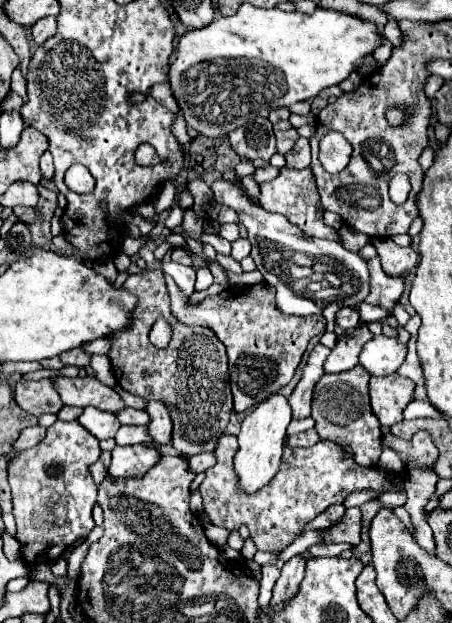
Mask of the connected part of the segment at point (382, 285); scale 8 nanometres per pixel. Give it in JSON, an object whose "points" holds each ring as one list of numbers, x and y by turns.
{"points":[[373,258,367,262,369,270,371,270,371,292,365,298,367,304,375,304,381,306,389,312,395,310,395,306,399,304,399,298,403,294,403,278,391,278,381,270,379,258]]}

